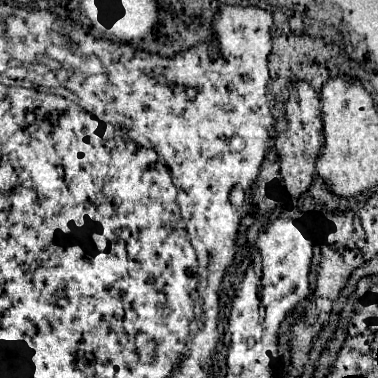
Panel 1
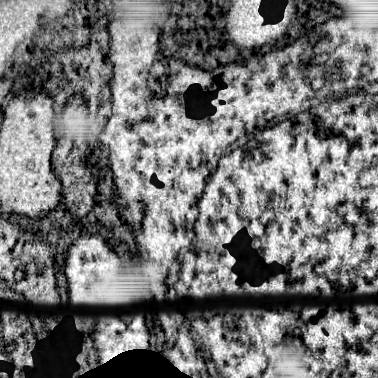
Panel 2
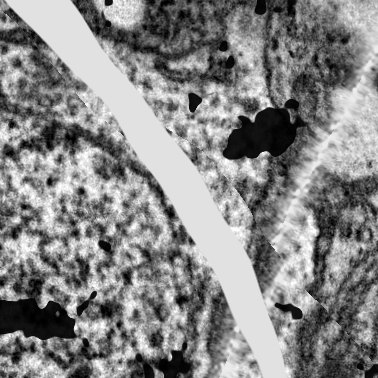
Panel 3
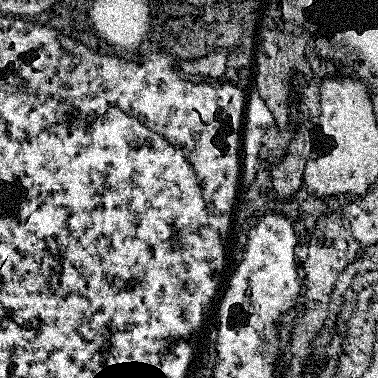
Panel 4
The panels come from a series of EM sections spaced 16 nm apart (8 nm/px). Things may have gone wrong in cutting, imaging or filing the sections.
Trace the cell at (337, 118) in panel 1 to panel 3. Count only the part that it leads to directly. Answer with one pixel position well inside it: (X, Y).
(363, 147)

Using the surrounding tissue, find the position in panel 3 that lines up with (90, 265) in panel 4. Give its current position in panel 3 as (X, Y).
(66, 291)

